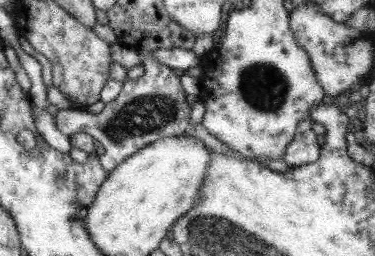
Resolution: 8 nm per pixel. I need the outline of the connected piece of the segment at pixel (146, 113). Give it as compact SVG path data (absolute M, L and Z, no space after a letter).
M145 53L142 65L144 74L137 79L128 79L123 84L123 90L119 96L106 104L105 108L97 114L85 112L75 108L59 109L54 118L55 124L59 131L71 137L73 134L85 132L101 143L105 147L105 156L99 156L101 167L107 173L111 173L114 169L124 162L129 156L136 154L145 146L160 140L161 138L171 136L183 136L185 131L191 128L189 120L191 120L191 105L187 101L185 91L181 87L180 73L176 70L161 64L159 60L153 58L152 53Z

